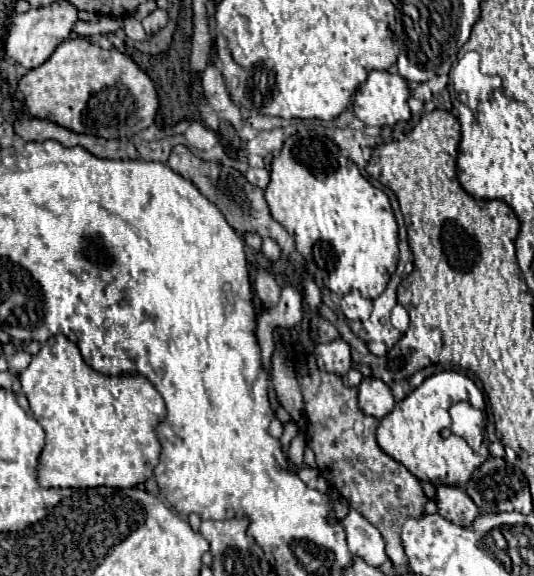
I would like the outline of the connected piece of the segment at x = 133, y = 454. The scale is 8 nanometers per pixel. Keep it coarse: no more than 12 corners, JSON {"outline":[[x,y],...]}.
{"outline":[[52,336],[20,374],[44,488],[132,488],[166,418]]}

